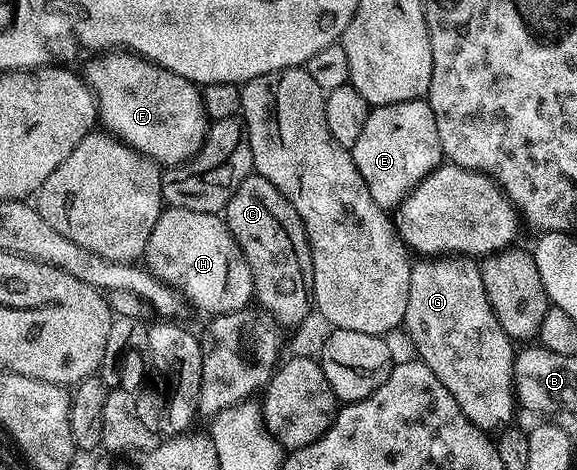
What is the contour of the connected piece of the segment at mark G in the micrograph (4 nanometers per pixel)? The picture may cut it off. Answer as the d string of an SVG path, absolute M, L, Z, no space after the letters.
M439 255L434 259L419 259L411 266L409 275L409 299L403 316L403 325L415 344L418 360L441 379L441 387L457 399L457 407L473 424L484 431L500 430L517 410L517 402L511 383L511 371L515 363L516 346L509 335L497 323L489 295L485 295L485 283L481 283L479 261L467 255Z

